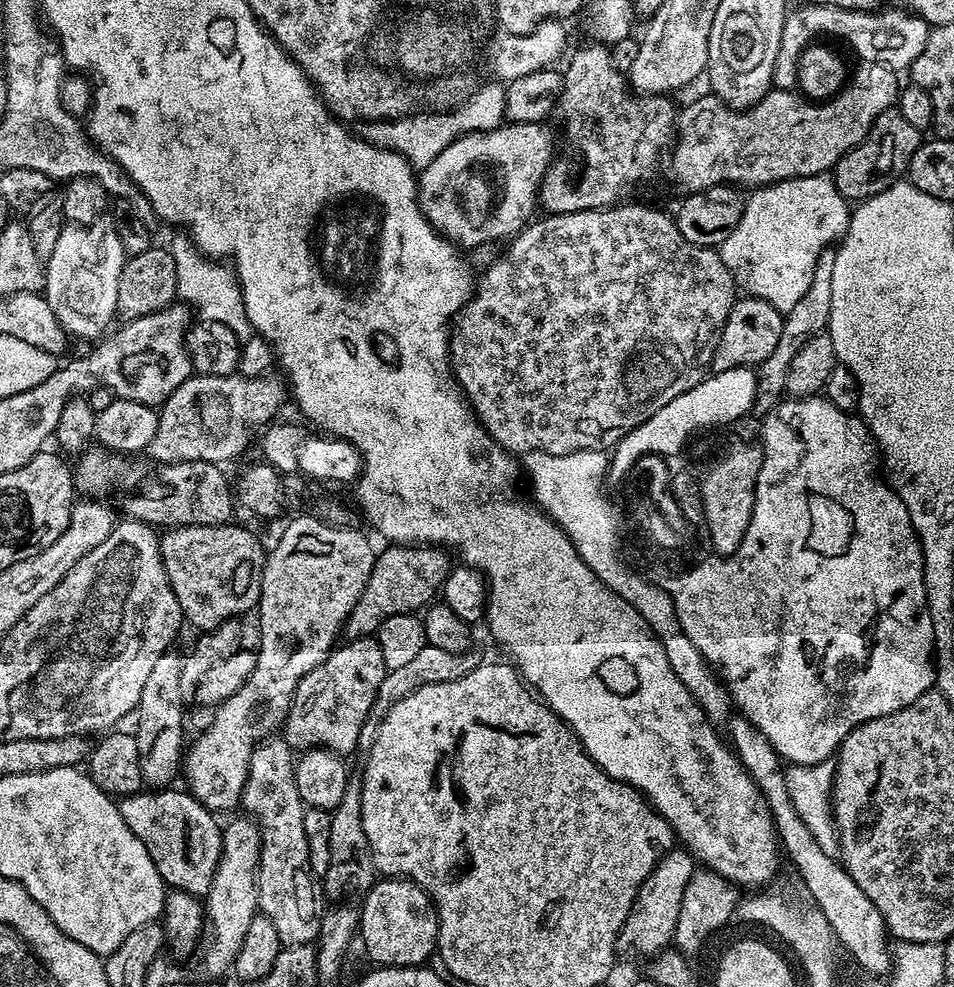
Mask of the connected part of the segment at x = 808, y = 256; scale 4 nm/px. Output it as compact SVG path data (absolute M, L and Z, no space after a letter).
M826 174L761 185L745 199L738 226L718 246L723 265L749 297L770 302L782 314L794 308L813 282L817 260L848 231L850 206Z

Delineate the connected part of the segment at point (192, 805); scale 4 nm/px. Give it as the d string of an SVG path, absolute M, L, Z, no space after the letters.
M141 790L135 796L121 796L120 813L126 826L130 826L142 846L146 846L146 854L150 854L165 885L186 895L204 898L214 882L220 861L222 828L219 823L216 825L217 817L187 791L172 791Z

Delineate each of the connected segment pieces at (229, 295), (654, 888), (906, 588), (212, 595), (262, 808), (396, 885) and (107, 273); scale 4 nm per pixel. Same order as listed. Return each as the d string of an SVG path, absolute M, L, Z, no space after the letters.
M180 234L170 243L170 251L174 258L176 271L176 295L185 305L197 308L199 319L222 322L222 326L230 326L234 334L254 332L250 318L246 314L244 296L240 293L240 281L231 267L219 268L219 263L205 256L187 235Z
M683 846L673 847L664 853L646 882L642 882L632 904L632 911L620 927L620 934L616 937L617 953L651 958L673 943L678 926L678 910L682 910L682 894L686 894L686 882L690 882L694 875L692 864L694 865L694 857Z
M781 402L777 404L774 411L763 417L764 442L762 441L763 460L761 462L761 472L757 478L756 492L753 494L754 510L750 514L750 522L746 527L745 537L742 538L740 548L734 550L733 553L725 555L722 560L724 564L700 564L693 572L681 571L678 579L674 580L670 586L670 591L676 602L678 622L682 622L682 630L686 634L686 638L690 638L690 642L694 642L694 646L698 646L698 650L704 656L704 659L708 661L709 665L718 669L719 675L722 677L722 683L728 689L731 703L735 705L735 711L739 715L747 717L757 733L764 732L766 744L778 753L781 761L787 761L792 766L824 762L826 758L831 757L837 751L838 742L843 740L845 736L849 736L855 725L865 724L874 718L882 718L897 708L906 707L909 700L918 698L924 692L929 691L934 684L934 637L932 634L932 613L926 610L924 550L918 546L918 537L908 519L908 512L902 507L900 501L894 498L891 487L881 477L881 481L876 477L876 468L878 472L876 439L871 436L867 428L862 426L861 421L856 418L846 418L845 413L836 411L835 406L830 403L812 403L816 402Z
M227 522L225 524L214 525L186 525L184 527L173 527L171 530L165 531L160 536L160 553L162 554L162 562L164 563L164 569L168 575L168 581L170 586L174 590L174 594L178 598L178 606L182 613L183 619L188 620L196 627L196 630L207 630L210 628L216 628L225 620L231 620L233 618L243 617L243 612L248 612L257 607L260 602L260 575L264 572L264 561L266 559L266 548L256 541L256 536L252 532L247 532L244 528L239 528L235 522Z
M271 736L257 744L255 750L251 752L241 805L249 811L247 813L256 821L260 830L260 856L256 873L256 896L259 913L270 918L283 947L313 943L320 933L321 918L324 916L326 902L308 864L309 846L306 844L304 822L306 808L298 794L294 752L283 737Z
M380 878L363 893L358 936L364 939L364 952L376 963L373 965L408 970L431 956L433 959L439 925L432 900L411 880Z
M101 218L95 220L93 224L83 226L68 224L62 228L54 252L46 261L43 295L69 337L81 336L84 340L95 341L109 331L108 323L116 316L118 274L122 274L125 259L122 242L118 242L118 234L107 219Z

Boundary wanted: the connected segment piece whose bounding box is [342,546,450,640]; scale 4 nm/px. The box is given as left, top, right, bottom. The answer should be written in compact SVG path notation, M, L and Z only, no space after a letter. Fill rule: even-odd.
M388 546L376 557L370 578L344 621L343 635L348 640L372 636L394 614L416 614L433 603L432 595L439 593L450 571L449 553L440 546ZM424 604L424 605L423 605ZM421 607L421 608L420 608ZM420 608L420 609L419 609Z

